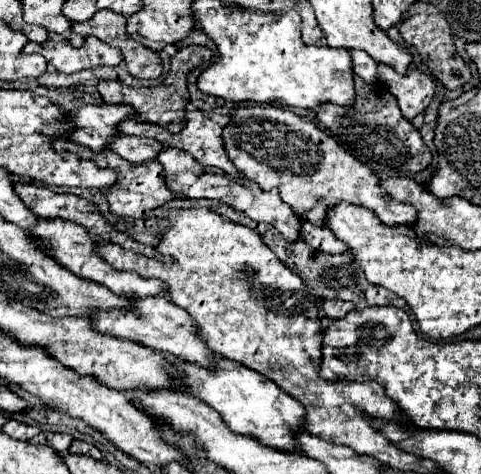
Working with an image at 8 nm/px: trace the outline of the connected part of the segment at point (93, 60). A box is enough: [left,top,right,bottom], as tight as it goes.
[22,35,122,73]

